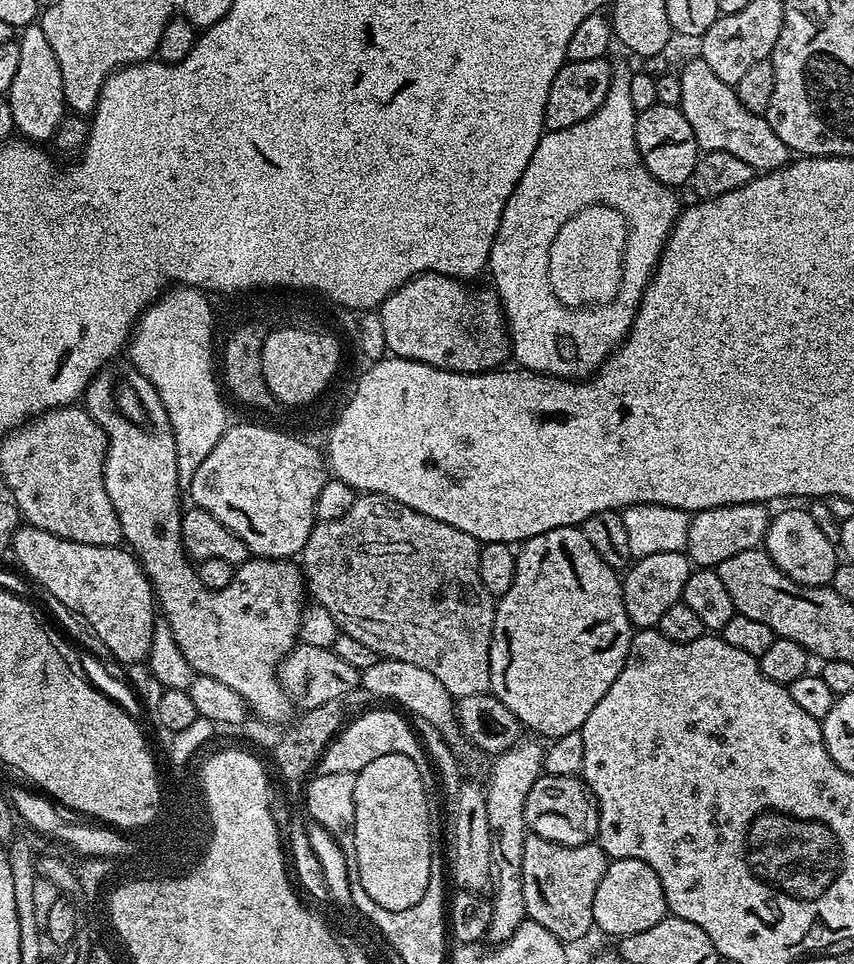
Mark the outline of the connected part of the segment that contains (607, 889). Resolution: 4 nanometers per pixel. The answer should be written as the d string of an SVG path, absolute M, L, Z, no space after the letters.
M626 858L609 863L602 874L602 882L598 882L598 890L594 890L592 922L597 929L601 928L613 938L642 934L642 930L650 930L650 926L662 922L666 915L669 915L669 911L662 882L658 874L654 874L650 866L646 866L646 862Z

